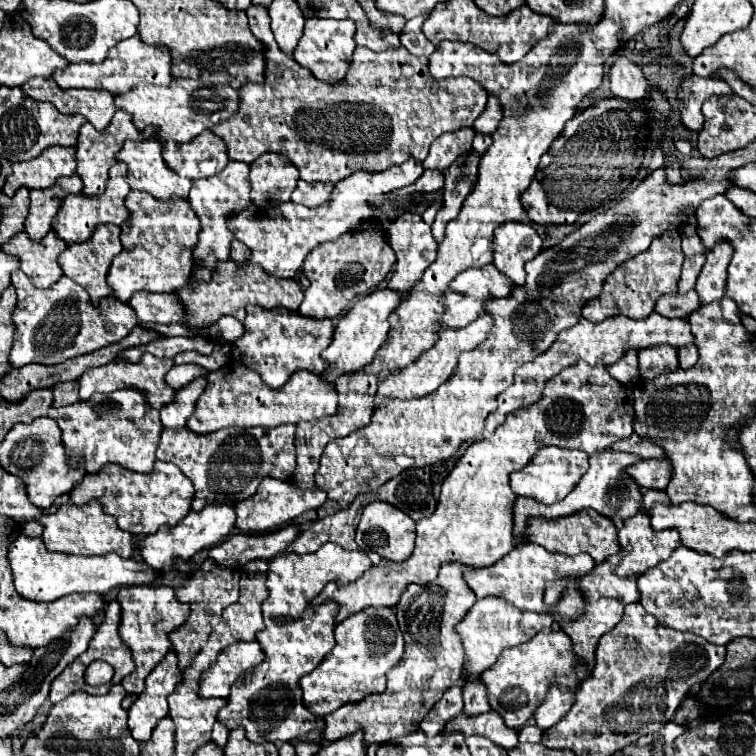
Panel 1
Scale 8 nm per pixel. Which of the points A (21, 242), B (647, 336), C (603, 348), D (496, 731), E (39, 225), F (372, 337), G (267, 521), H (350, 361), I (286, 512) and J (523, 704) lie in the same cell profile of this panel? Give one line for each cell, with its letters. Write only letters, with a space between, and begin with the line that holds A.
A
B C
D
E
F H
G I
J

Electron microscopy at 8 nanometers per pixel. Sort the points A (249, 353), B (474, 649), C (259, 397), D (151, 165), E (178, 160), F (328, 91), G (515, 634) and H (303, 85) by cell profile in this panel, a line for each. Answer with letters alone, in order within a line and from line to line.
A
B G
C
D
E
F H

